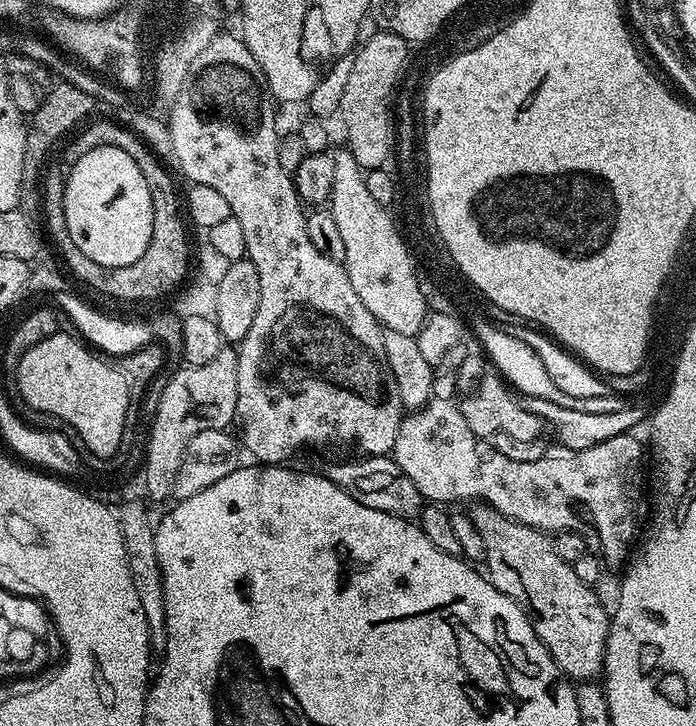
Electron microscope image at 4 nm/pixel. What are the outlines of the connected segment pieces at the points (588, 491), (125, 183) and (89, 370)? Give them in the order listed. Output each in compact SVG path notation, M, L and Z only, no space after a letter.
M433 398L428 401L426 406L409 411L405 415L404 419L401 420L398 426L398 438L394 438L394 446L390 453L393 460L395 460L398 466L402 466L402 470L406 474L406 478L410 478L410 482L416 491L420 493L421 497L425 501L435 502L437 505L449 506L455 500L468 500L467 502L479 502L481 504L489 504L494 510L498 510L498 514L502 514L506 518L511 520L517 520L522 522L526 526L536 528L538 531L545 534L555 534L562 532L573 527L572 524L572 504L581 504L586 511L589 512L591 523L595 524L598 534L604 540L605 545L609 549L613 548L614 551L620 552L624 548L624 543L627 540L635 541L636 536L636 511L640 508L640 491L645 491L646 488L646 448L644 448L639 439L629 434L622 436L615 436L610 438L606 442L598 442L598 446L590 446L586 450L578 450L577 452L570 451L567 455L562 458L558 458L551 454L545 454L545 456L537 455L535 458L530 460L515 460L514 458L506 458L506 454L499 447L491 448L487 439L480 439L474 434L474 431L470 430L470 427L466 424L466 419L463 418L460 413L460 405L454 399L452 400L439 400L439 398Z
M98 146L76 164L67 169L64 181L64 208L66 227L71 238L82 254L102 267L121 268L130 266L146 254L150 246L150 238L154 230L154 206L150 198L150 186L146 186L146 178L142 178L142 170L138 170L138 162L126 154L126 150L118 150L118 146Z
M56 332L22 354L14 369L16 388L34 411L57 416L62 423L69 424L76 431L75 439L81 445L84 443L101 462L117 452L122 442L130 401L126 379L83 339L67 336L66 332Z

